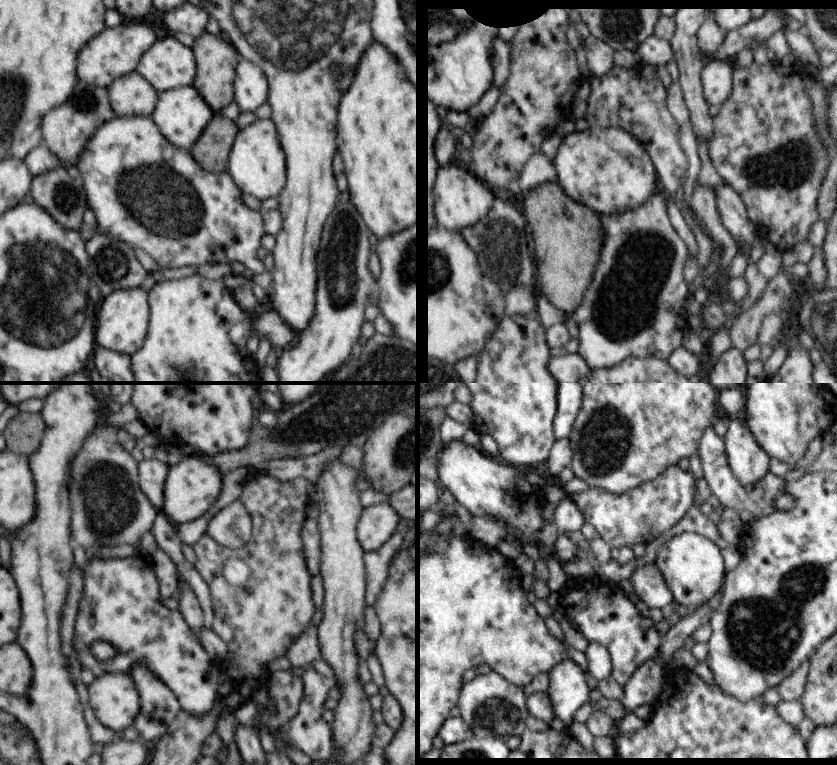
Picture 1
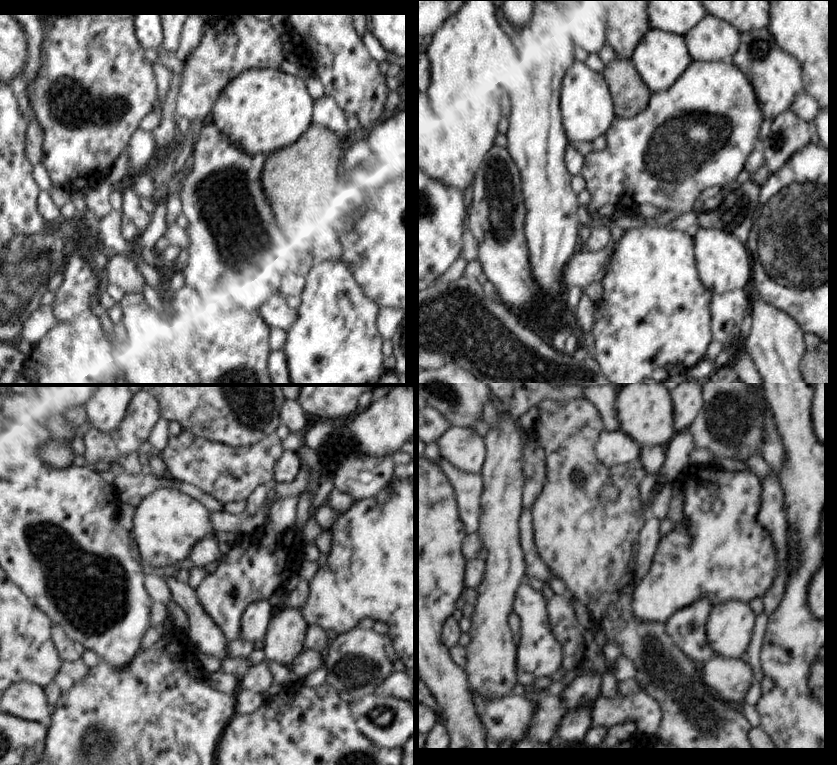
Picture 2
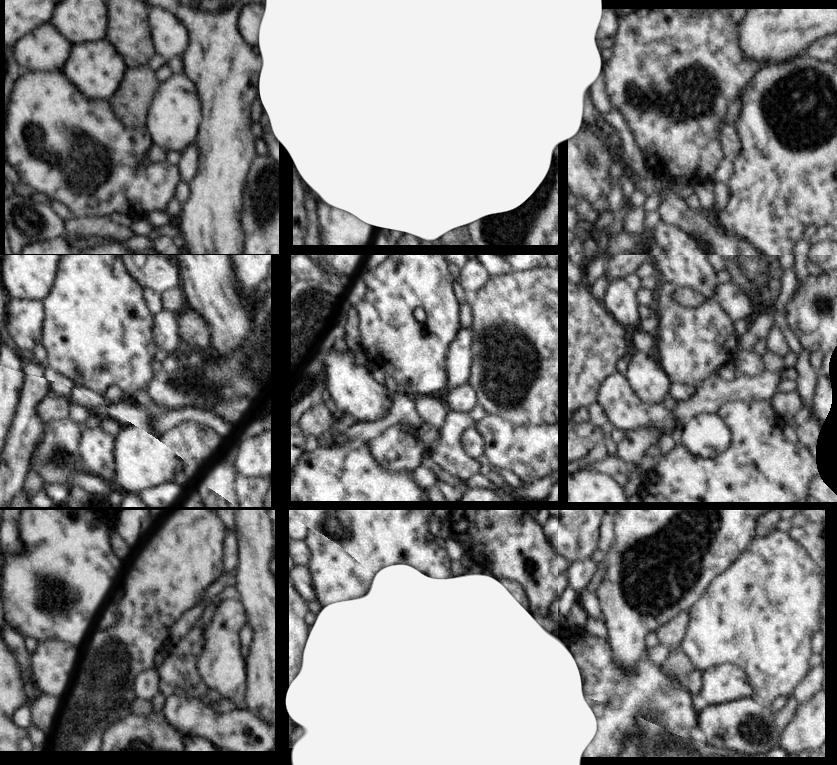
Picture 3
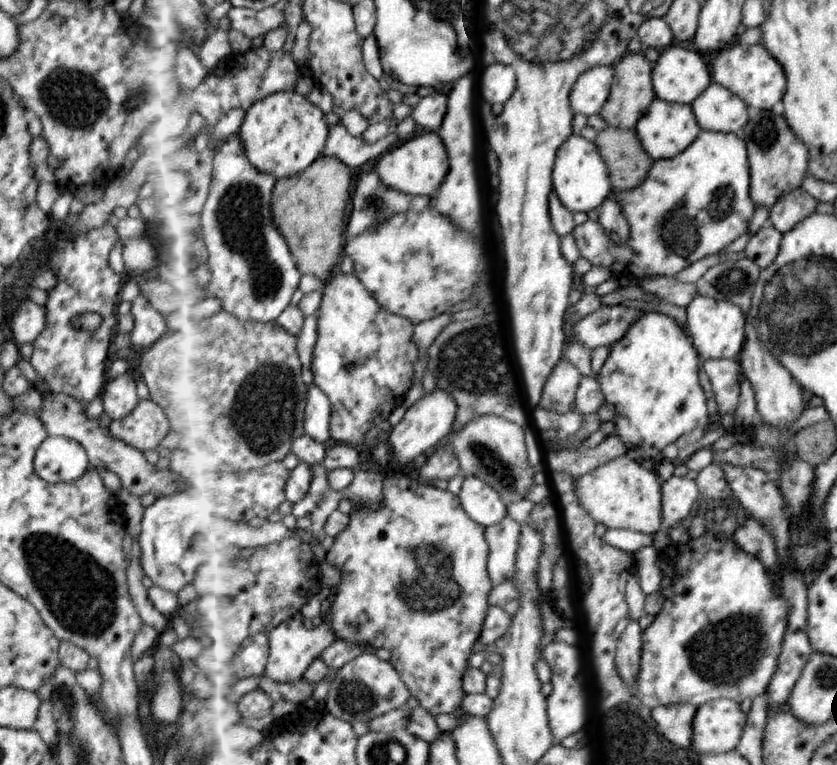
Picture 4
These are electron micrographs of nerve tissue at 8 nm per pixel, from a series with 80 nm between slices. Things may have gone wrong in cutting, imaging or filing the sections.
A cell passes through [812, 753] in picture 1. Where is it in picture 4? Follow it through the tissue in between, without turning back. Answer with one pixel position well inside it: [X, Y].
[13, 707]

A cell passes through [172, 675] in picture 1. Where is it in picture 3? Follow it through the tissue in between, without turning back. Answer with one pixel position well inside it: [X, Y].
[68, 586]

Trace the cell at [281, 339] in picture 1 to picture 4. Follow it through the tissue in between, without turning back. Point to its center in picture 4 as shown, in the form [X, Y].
[603, 329]

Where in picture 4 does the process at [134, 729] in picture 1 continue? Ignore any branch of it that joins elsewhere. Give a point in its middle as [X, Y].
[674, 721]

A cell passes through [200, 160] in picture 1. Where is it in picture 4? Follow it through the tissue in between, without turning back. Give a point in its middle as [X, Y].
[627, 165]

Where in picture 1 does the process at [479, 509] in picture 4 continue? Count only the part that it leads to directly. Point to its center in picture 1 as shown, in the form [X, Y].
[377, 525]

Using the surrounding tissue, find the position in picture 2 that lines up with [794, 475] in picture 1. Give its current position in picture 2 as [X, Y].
[62, 431]

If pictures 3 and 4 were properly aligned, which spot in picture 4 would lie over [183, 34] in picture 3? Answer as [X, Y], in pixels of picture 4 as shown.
[576, 94]

